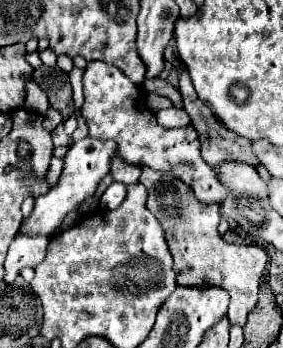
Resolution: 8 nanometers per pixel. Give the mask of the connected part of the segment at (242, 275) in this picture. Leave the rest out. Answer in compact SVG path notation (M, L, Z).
M143 168L141 184L149 190L147 208L159 220L165 230L165 240L169 252L175 260L177 284L183 286L219 286L229 294L227 318L231 326L245 326L249 312L255 308L259 286L265 274L267 252L259 246L235 246L221 238L219 226L219 206L203 204L193 196L193 190L181 180L165 172L155 172L153 168Z

